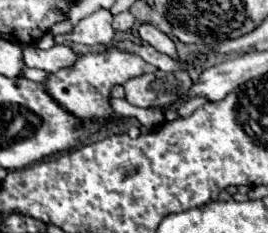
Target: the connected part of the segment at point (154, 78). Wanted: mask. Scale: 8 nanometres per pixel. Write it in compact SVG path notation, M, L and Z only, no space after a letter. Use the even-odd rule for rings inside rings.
M185 70L177 72L151 72L145 76L131 78L123 84L125 100L139 108L159 108L163 104L171 104L191 88L193 80Z

